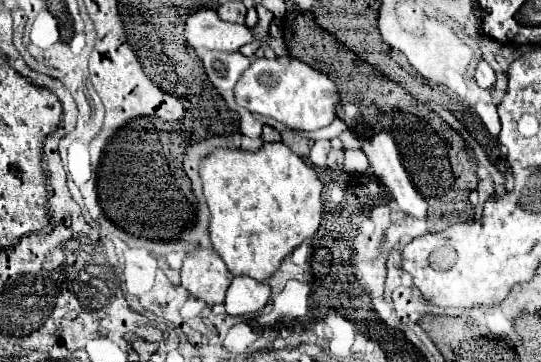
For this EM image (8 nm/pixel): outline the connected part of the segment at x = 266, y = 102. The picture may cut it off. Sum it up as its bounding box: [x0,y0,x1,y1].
[235,55,339,132]

